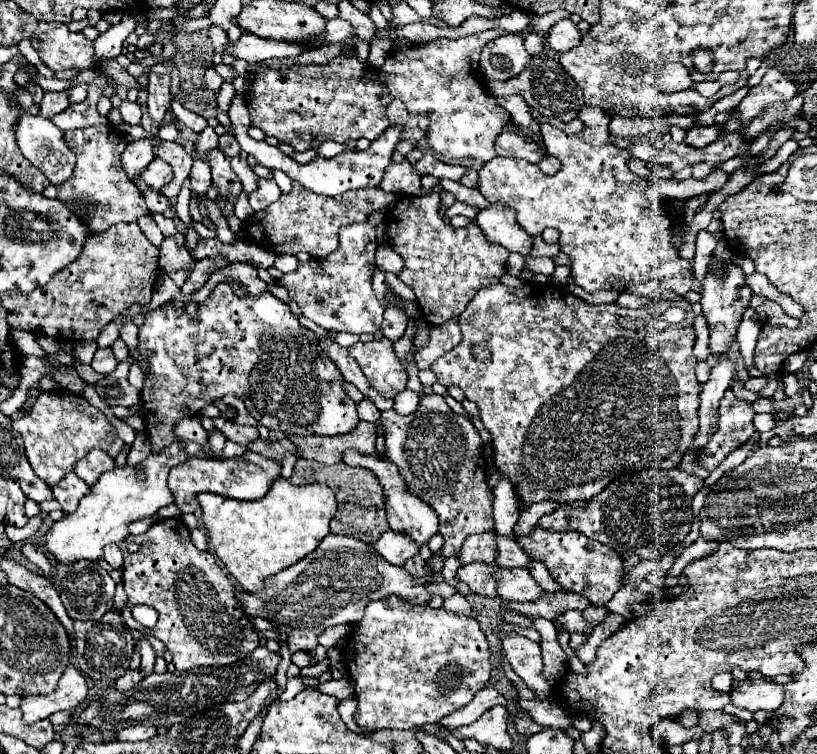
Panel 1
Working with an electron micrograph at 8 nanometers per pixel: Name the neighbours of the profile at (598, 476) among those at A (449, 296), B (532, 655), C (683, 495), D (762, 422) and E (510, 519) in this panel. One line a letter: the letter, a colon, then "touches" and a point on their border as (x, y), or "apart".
A: touches (474, 295)
B: apart
C: touches (632, 472)
D: apart
E: touches (513, 490)

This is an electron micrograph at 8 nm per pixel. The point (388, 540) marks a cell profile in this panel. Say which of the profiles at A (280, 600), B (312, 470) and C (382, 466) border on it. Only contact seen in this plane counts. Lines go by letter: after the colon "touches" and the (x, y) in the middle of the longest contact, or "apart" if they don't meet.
A: touches (383, 557)
B: touches (379, 536)
C: touches (405, 535)

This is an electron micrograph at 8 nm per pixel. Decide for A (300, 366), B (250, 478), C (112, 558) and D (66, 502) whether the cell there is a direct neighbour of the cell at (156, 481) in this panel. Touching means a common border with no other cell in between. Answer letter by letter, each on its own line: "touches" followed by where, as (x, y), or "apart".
A: touches (165, 447)
B: touches (177, 465)
C: touches (108, 545)
D: touches (79, 501)

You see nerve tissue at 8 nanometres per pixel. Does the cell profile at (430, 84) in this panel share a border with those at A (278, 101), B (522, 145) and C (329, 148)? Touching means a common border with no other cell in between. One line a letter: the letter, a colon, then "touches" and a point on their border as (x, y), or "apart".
A: touches (388, 91)
B: touches (494, 144)
C: apart

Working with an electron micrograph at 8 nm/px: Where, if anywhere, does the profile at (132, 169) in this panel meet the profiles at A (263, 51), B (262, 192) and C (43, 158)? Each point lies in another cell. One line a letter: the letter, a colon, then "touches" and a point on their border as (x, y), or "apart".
A: apart
B: apart
C: apart

